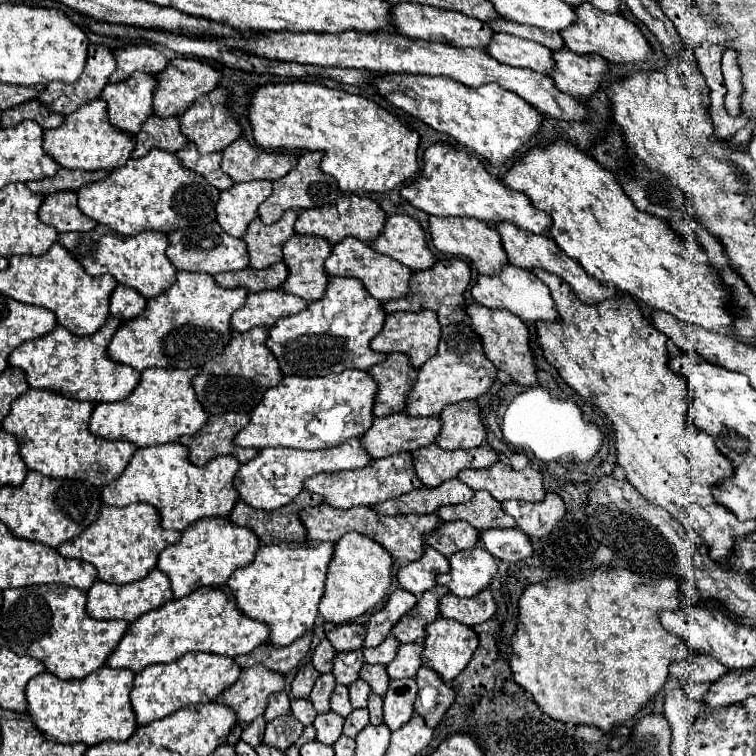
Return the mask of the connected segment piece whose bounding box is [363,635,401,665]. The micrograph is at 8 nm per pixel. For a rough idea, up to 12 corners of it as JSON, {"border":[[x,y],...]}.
{"border":[[391,635],[375,649],[363,649],[367,663],[389,665],[401,643]]}

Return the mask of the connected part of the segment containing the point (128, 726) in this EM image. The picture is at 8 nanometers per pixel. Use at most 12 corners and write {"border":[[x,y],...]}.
{"border":[[107,665],[27,683],[47,739],[125,741],[137,729],[135,673]]}

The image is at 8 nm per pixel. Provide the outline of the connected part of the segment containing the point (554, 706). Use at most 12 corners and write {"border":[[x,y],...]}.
{"border":[[625,567],[519,599],[515,681],[613,733],[689,659],[675,579]]}

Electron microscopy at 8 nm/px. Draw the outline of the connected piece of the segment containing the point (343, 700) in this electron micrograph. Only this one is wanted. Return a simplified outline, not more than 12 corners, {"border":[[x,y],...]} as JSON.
{"border":[[337,685],[331,695],[331,711],[347,717],[353,707],[349,689]]}

